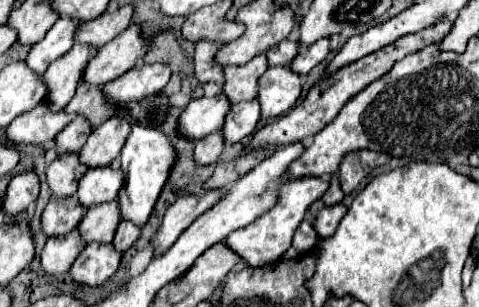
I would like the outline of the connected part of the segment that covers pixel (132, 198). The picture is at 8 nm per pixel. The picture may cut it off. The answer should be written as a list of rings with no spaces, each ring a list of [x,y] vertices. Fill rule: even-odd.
[[[119,108],[116,114],[123,115],[133,127],[133,131],[121,151],[121,163],[123,163],[121,169],[125,173],[125,185],[119,193],[121,219],[131,219],[137,227],[143,227],[149,221],[151,211],[159,199],[159,193],[171,175],[171,169],[177,161],[177,149],[159,129],[147,129],[147,127],[136,125],[126,109]]]

